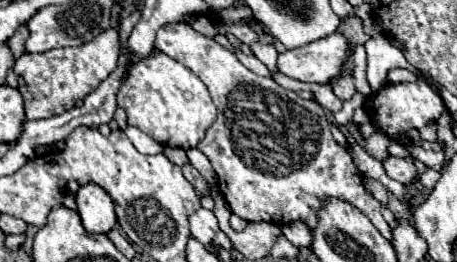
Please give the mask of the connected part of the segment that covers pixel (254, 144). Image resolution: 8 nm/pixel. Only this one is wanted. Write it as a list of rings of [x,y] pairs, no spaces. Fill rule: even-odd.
[[[174,22],[158,30],[154,48],[188,66],[210,90],[210,96],[218,108],[218,118],[206,130],[206,136],[198,144],[198,148],[208,156],[218,176],[218,186],[226,202],[230,204],[230,210],[236,216],[240,216],[246,222],[264,220],[274,224],[304,220],[308,228],[314,228],[316,214],[322,206],[322,198],[336,196],[360,208],[372,220],[372,224],[382,232],[382,236],[390,240],[390,226],[380,214],[380,202],[364,188],[362,174],[354,166],[350,152],[332,138],[330,122],[326,120],[324,110],[318,102],[300,98],[296,92],[278,86],[272,78],[256,76],[234,56],[234,52],[220,46],[214,38],[206,38],[204,34],[196,32],[186,22]]]

